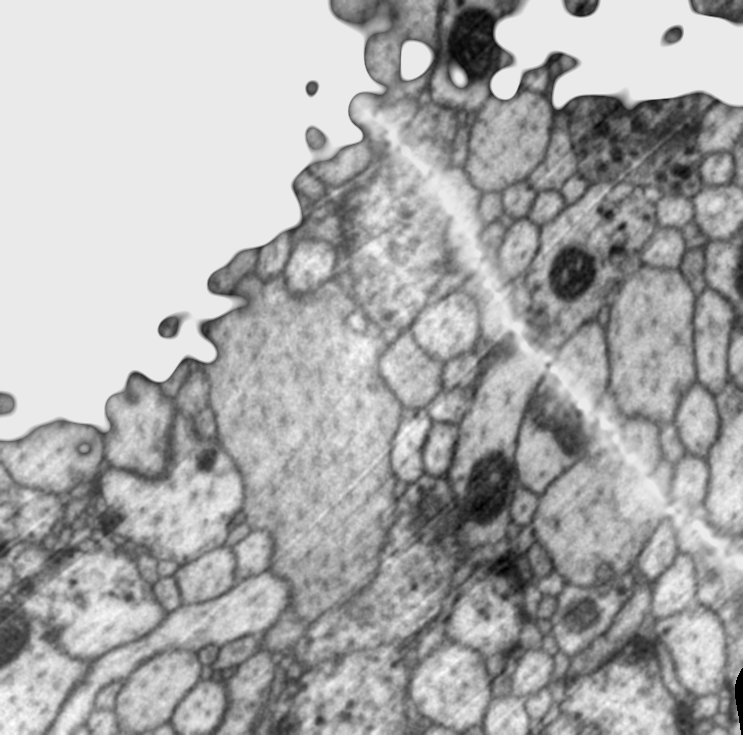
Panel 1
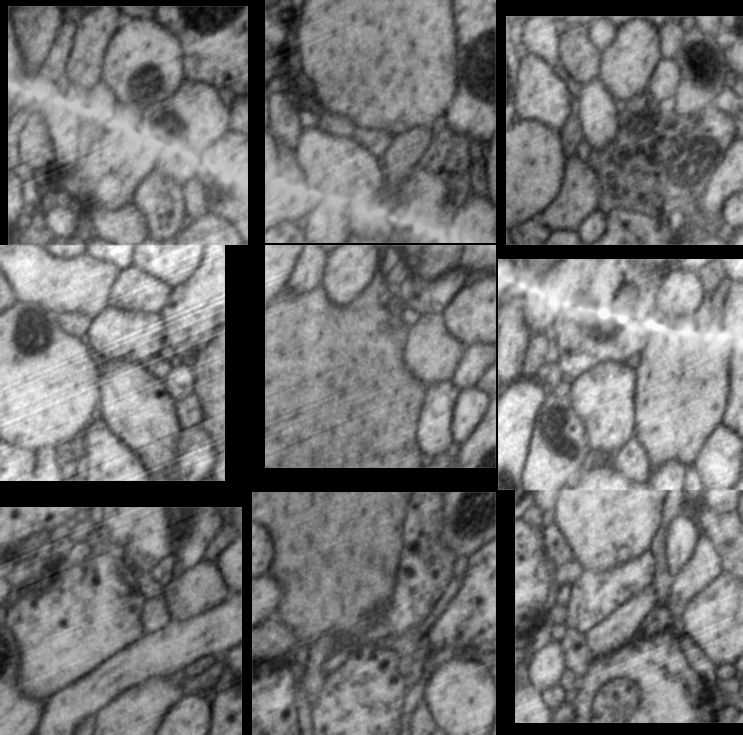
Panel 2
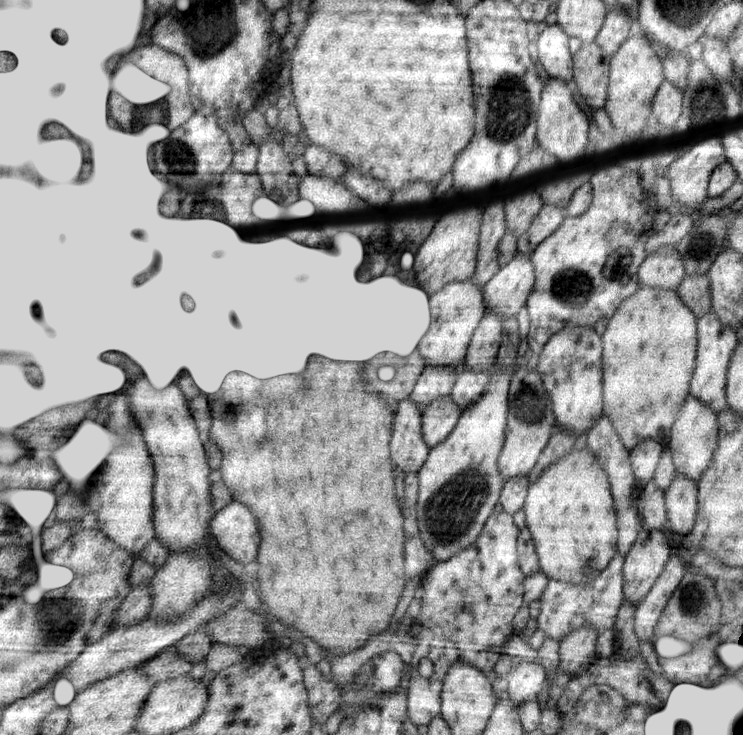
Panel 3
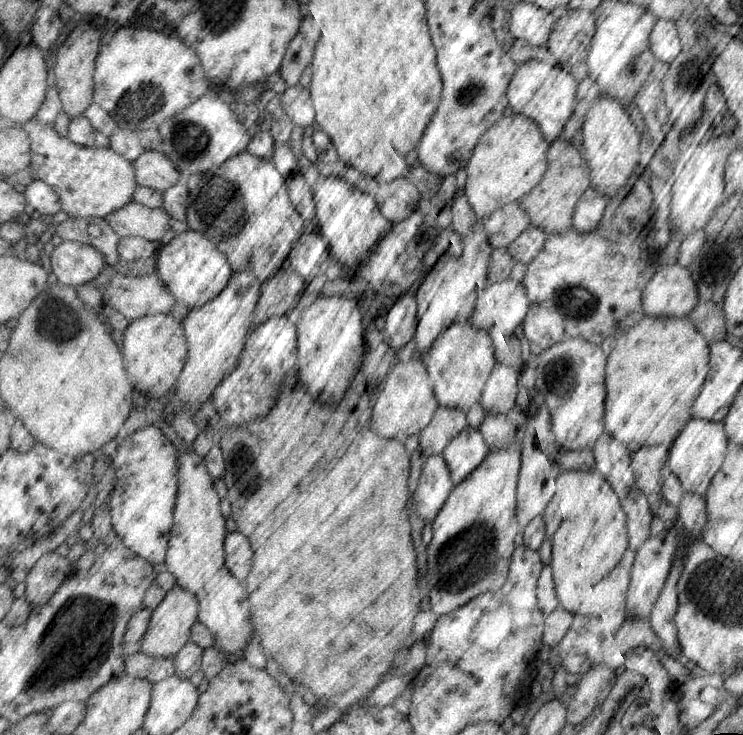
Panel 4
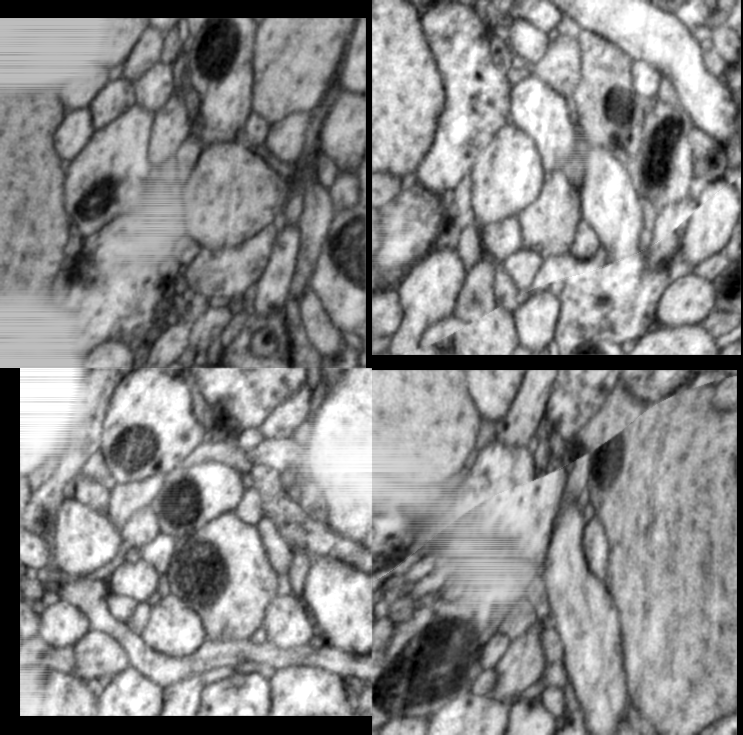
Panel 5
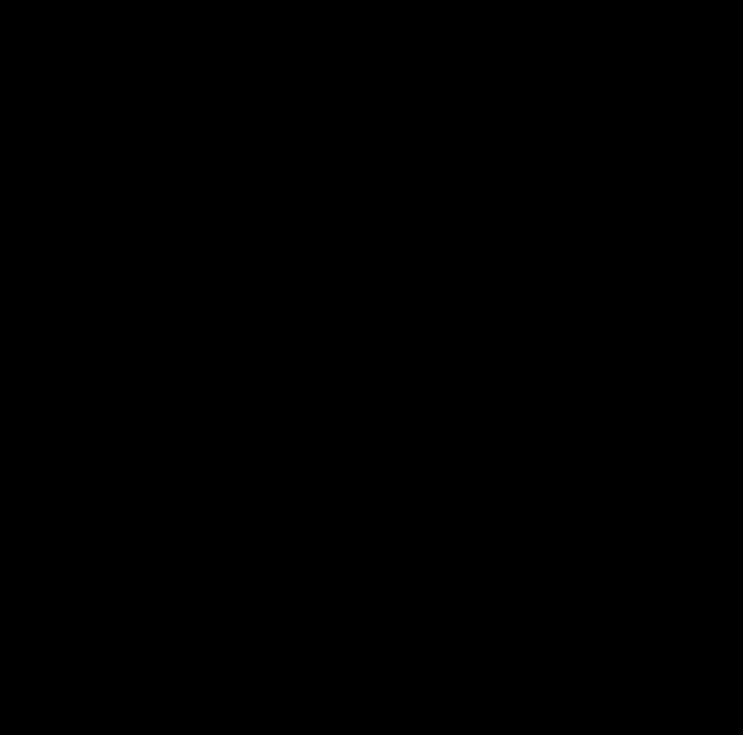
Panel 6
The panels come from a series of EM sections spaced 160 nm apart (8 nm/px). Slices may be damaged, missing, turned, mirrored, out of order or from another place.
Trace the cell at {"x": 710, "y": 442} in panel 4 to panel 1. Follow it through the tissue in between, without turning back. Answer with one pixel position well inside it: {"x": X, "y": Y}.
{"x": 696, "y": 423}

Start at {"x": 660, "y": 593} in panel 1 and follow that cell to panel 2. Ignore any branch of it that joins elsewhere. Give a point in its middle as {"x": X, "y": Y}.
{"x": 705, "y": 565}

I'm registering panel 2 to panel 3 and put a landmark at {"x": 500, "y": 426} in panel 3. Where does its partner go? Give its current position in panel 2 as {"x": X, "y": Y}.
{"x": 519, "y": 458}

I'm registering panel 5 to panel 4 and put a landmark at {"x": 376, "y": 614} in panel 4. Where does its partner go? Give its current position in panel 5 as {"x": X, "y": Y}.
{"x": 723, "y": 605}

